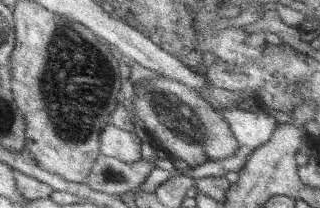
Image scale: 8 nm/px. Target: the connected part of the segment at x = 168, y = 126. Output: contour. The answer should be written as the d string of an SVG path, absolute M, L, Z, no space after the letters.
M161 76L142 79L133 84L134 112L157 149L162 150L166 155L170 154L184 161L188 168L196 167L205 161L229 158L236 153L238 145L226 121L220 119L216 110L192 90L177 81Z

